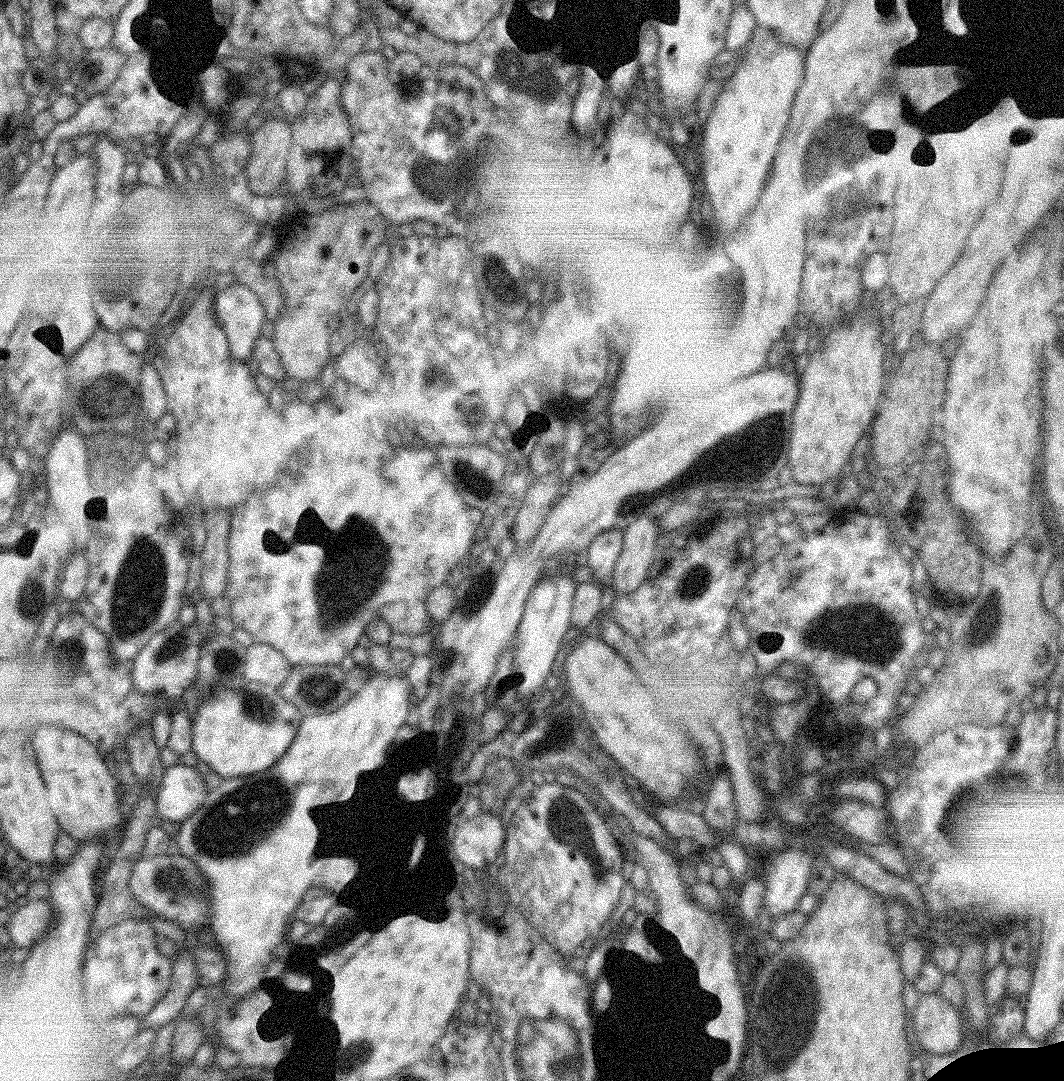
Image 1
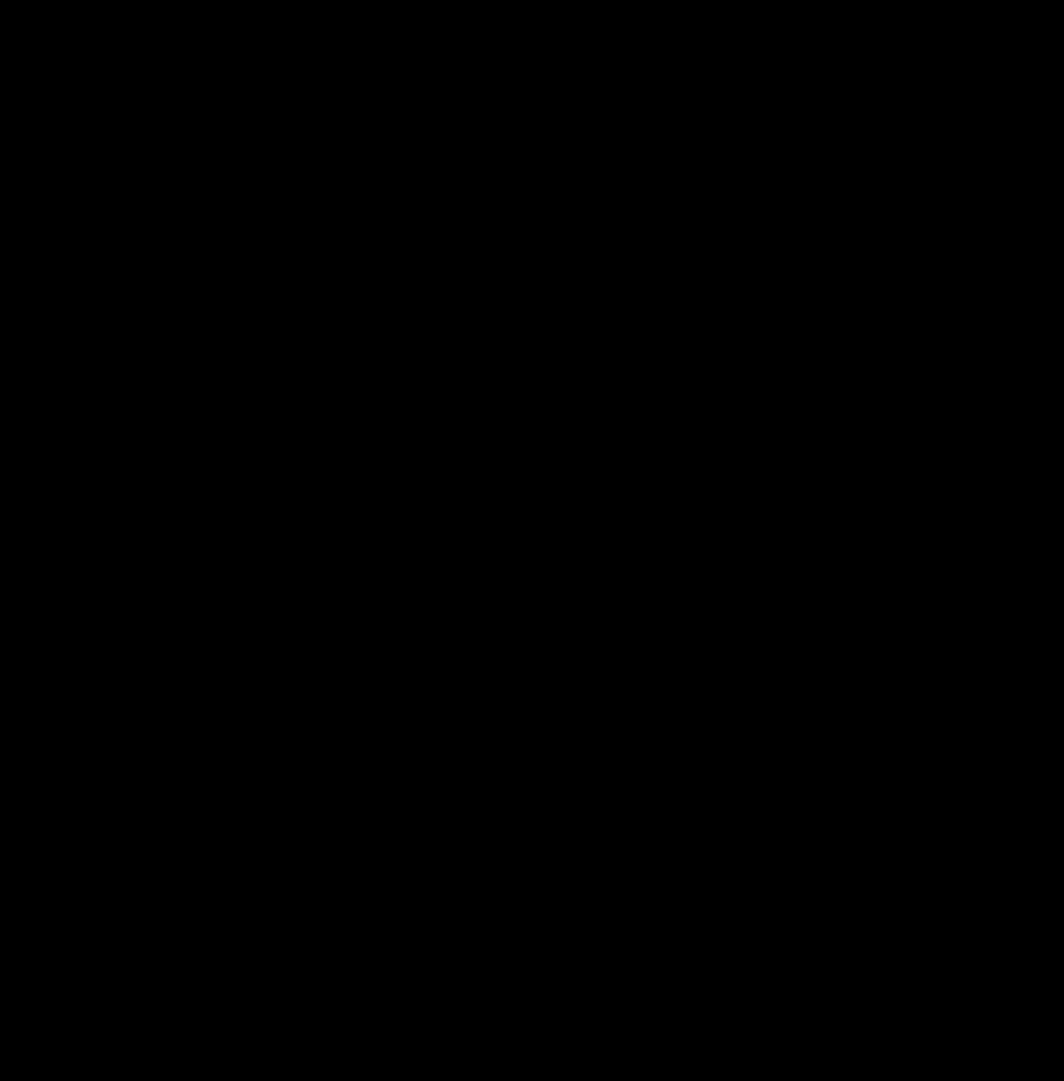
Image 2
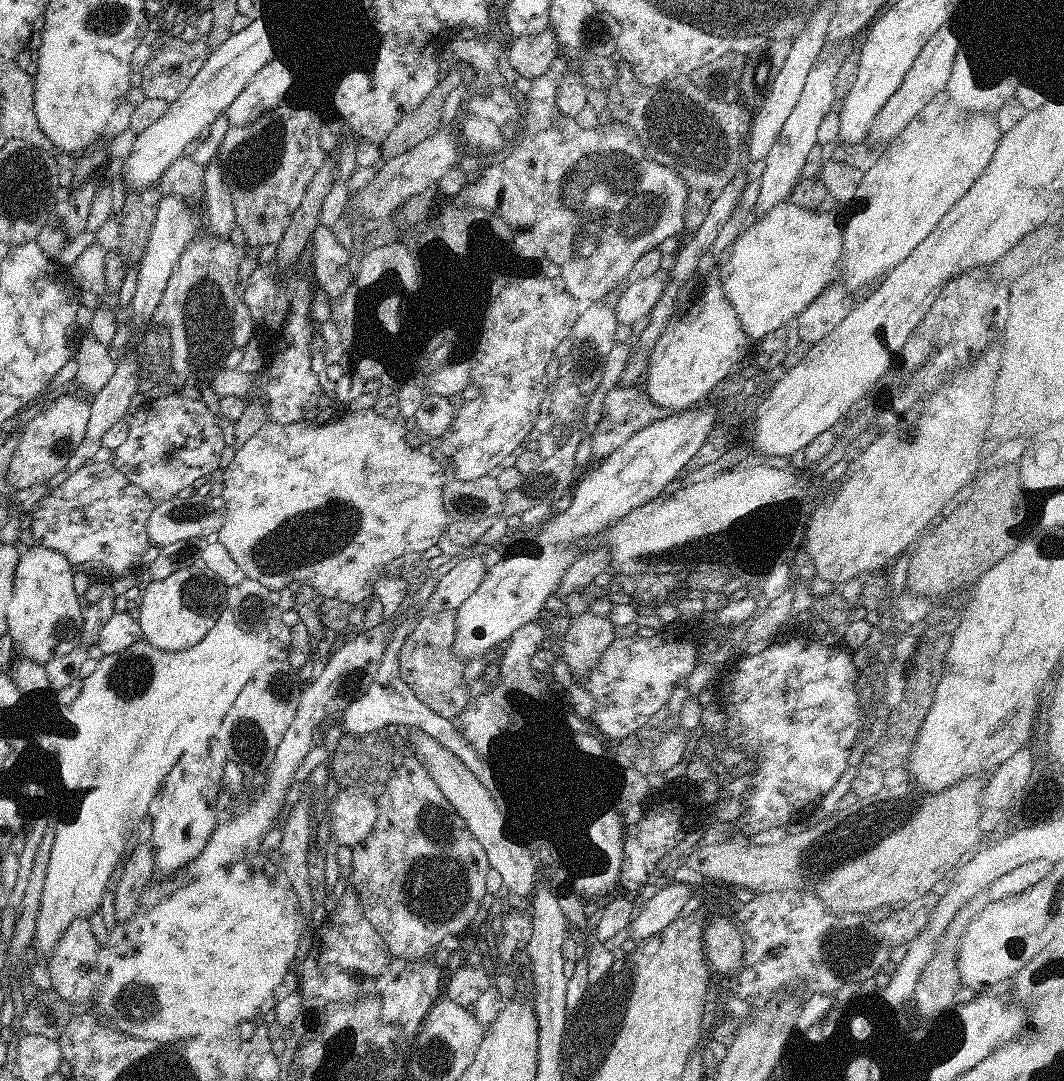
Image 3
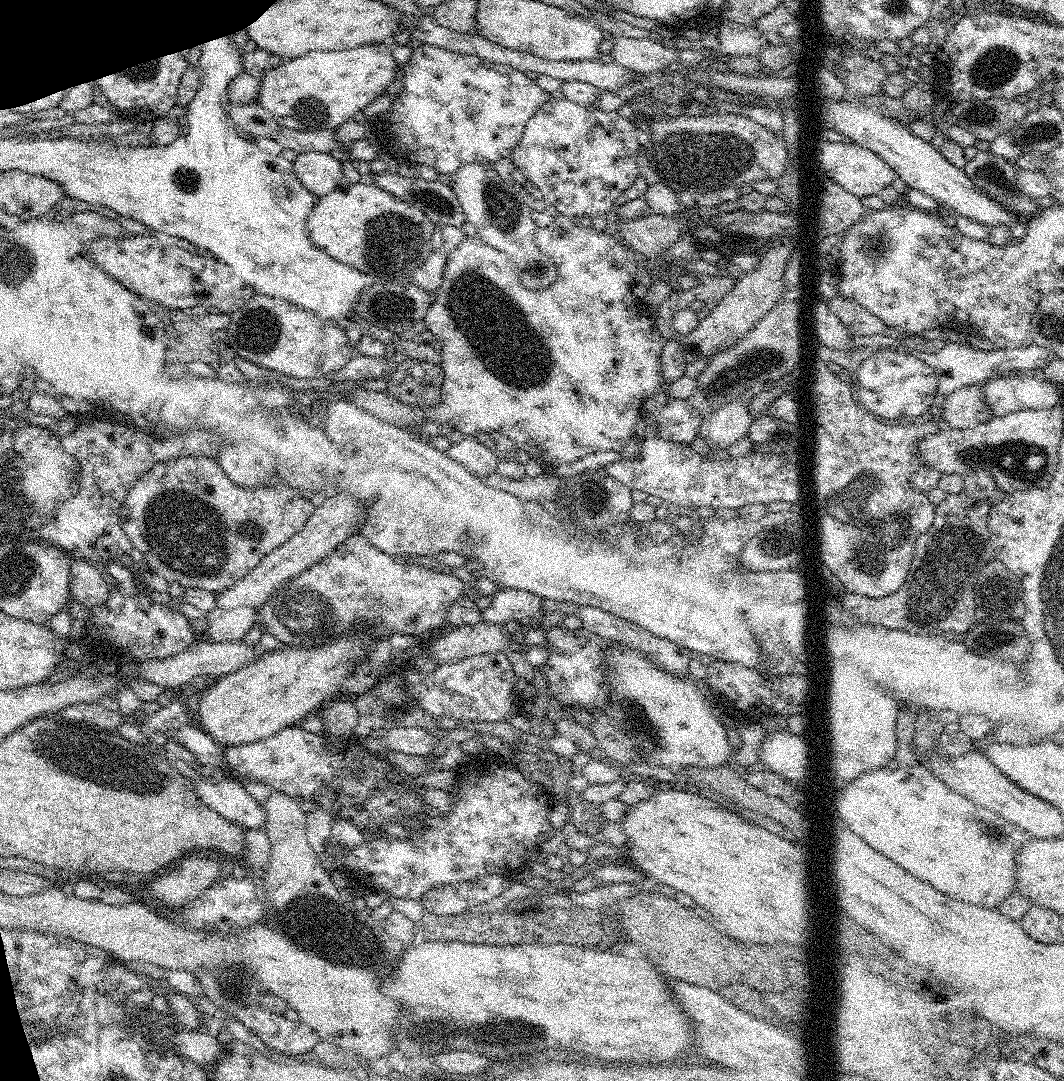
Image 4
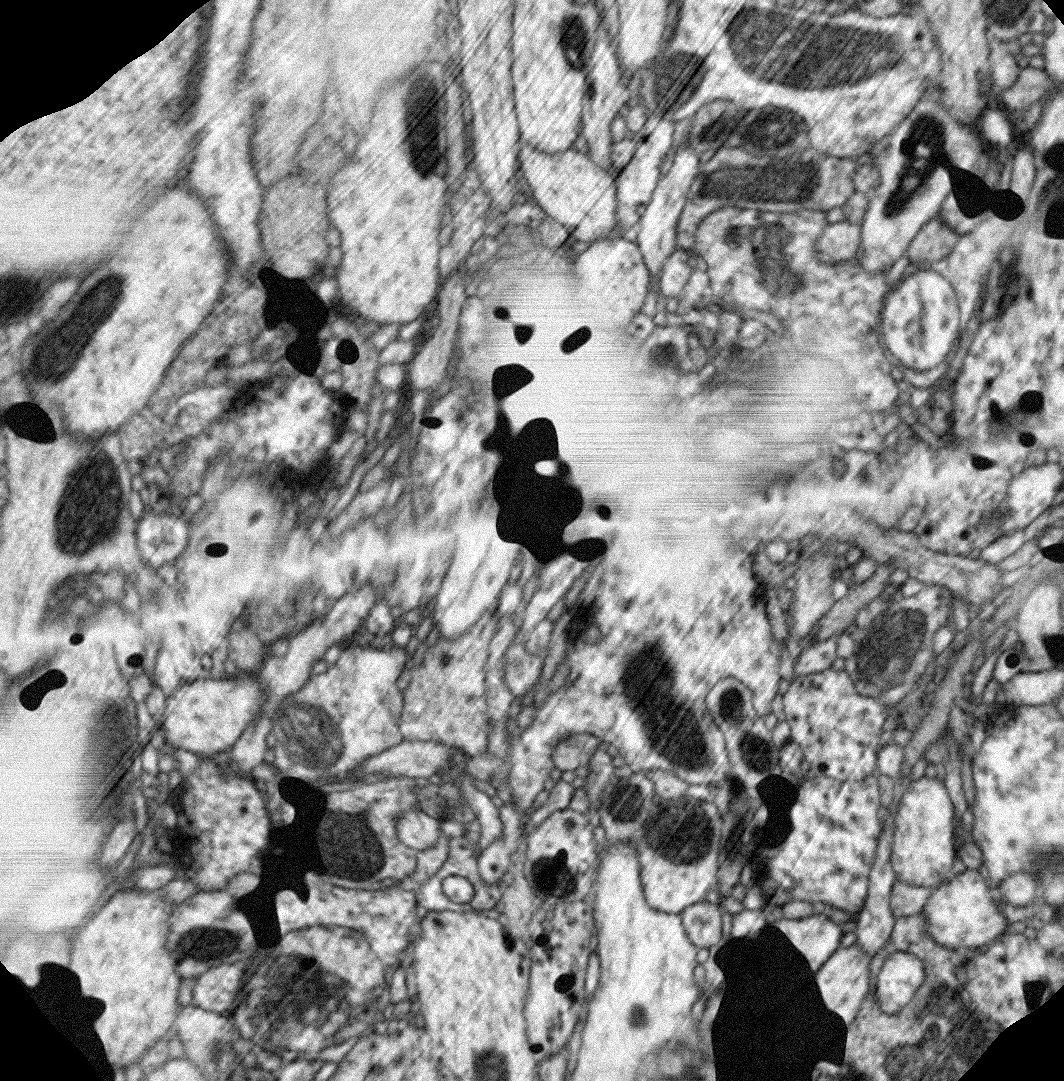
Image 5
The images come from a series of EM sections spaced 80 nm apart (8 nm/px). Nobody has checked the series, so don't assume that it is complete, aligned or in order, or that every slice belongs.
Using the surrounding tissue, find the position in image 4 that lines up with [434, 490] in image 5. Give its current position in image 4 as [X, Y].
[549, 664]

